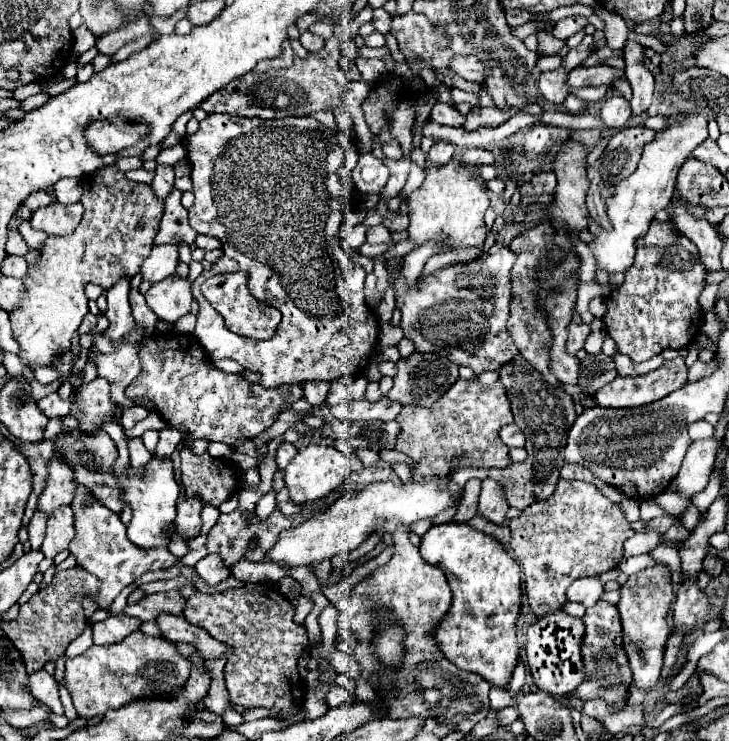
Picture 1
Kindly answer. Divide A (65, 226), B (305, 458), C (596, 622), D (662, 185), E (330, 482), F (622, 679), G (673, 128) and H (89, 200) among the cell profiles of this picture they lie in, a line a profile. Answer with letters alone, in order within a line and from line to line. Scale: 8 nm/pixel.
A
B E
C F
D G
H

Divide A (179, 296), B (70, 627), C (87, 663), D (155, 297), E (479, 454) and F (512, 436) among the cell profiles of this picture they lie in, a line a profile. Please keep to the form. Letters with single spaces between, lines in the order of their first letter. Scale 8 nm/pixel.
A D
B
C
E
F

